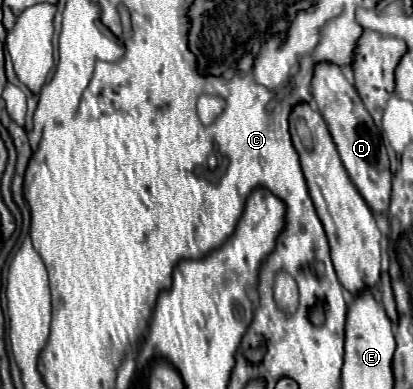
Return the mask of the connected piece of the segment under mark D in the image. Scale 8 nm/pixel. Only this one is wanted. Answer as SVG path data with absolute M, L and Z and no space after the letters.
M320 63L316 65L312 79L312 97L318 113L324 117L328 125L332 141L336 143L336 149L352 183L356 185L356 189L360 191L360 195L374 213L386 215L392 193L392 173L388 165L388 155L380 131L374 125L370 113L364 109L364 103L360 101L356 87L344 77L338 65Z

